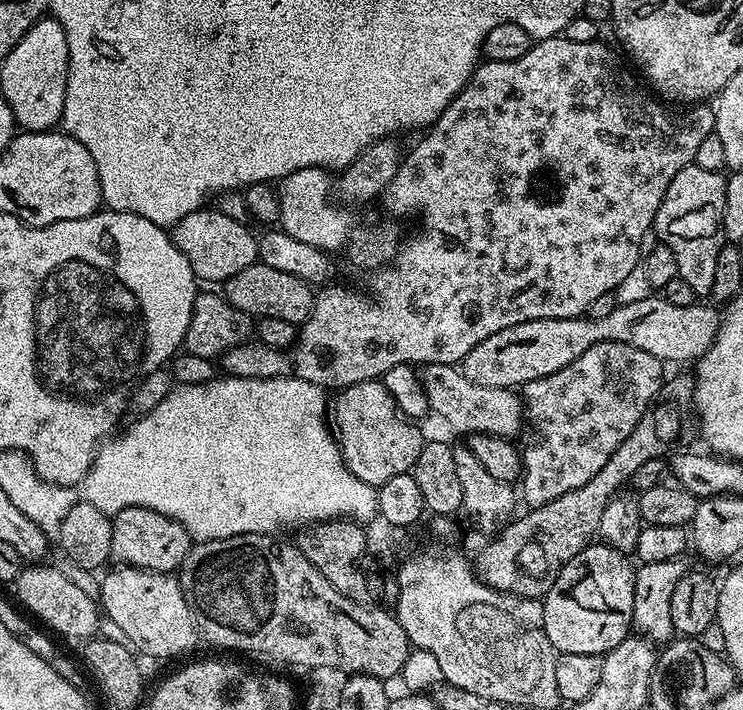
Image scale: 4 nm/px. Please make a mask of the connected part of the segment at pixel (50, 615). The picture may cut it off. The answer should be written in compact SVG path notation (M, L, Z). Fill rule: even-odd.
M44 566L21 567L14 581L17 596L15 596L15 599L19 601L45 629L51 630L57 637L95 637L97 635L96 623L102 620L101 613L98 611L97 601L93 599L93 597L85 594L82 590L78 590L78 586L74 586L74 582L70 582L70 578L59 567L40 567Z

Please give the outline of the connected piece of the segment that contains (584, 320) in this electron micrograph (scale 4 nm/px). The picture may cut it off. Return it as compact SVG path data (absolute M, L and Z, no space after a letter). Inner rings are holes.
M651 294L641 301L629 304L617 303L610 314L602 318L590 315L575 316L574 318L542 318L530 322L518 322L518 326L506 326L506 330L498 330L498 334L490 334L490 338L482 338L470 354L466 354L462 361L464 377L474 386L490 386L491 388L523 389L525 384L534 382L538 378L546 378L550 374L558 374L562 366L570 366L574 358L582 358L590 346L602 342L622 342L626 346L634 346L638 350L646 350L646 354L654 354L661 362L668 360L689 360L695 362L706 354L706 350L716 340L720 329L721 313L711 308L711 303L695 302L690 306L674 306L664 299L663 295Z

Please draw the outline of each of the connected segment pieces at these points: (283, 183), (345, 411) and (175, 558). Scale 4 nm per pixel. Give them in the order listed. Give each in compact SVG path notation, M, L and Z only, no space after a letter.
M298 168L279 181L279 227L286 234L290 234L290 238L298 238L298 242L307 242L323 252L335 254L339 248L340 251L347 249L354 226L352 216L348 213L351 211L334 199L334 180L332 176L328 176L331 175L322 168Z
M367 380L343 389L332 406L332 428L344 464L356 478L375 488L394 476L409 473L426 443L419 428L404 416L383 381Z
M130 506L115 513L111 522L111 559L120 566L172 574L182 566L194 543L190 533L181 524L174 522L174 518L166 518L166 514L158 514L158 510Z

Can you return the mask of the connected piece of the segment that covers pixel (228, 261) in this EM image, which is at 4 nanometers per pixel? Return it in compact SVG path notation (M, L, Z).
M205 206L186 214L186 218L171 225L170 235L178 250L186 254L197 281L223 282L232 280L238 270L246 270L246 266L257 263L260 245L257 233L252 233L250 228L247 223L226 218L226 214L222 214L215 207Z

